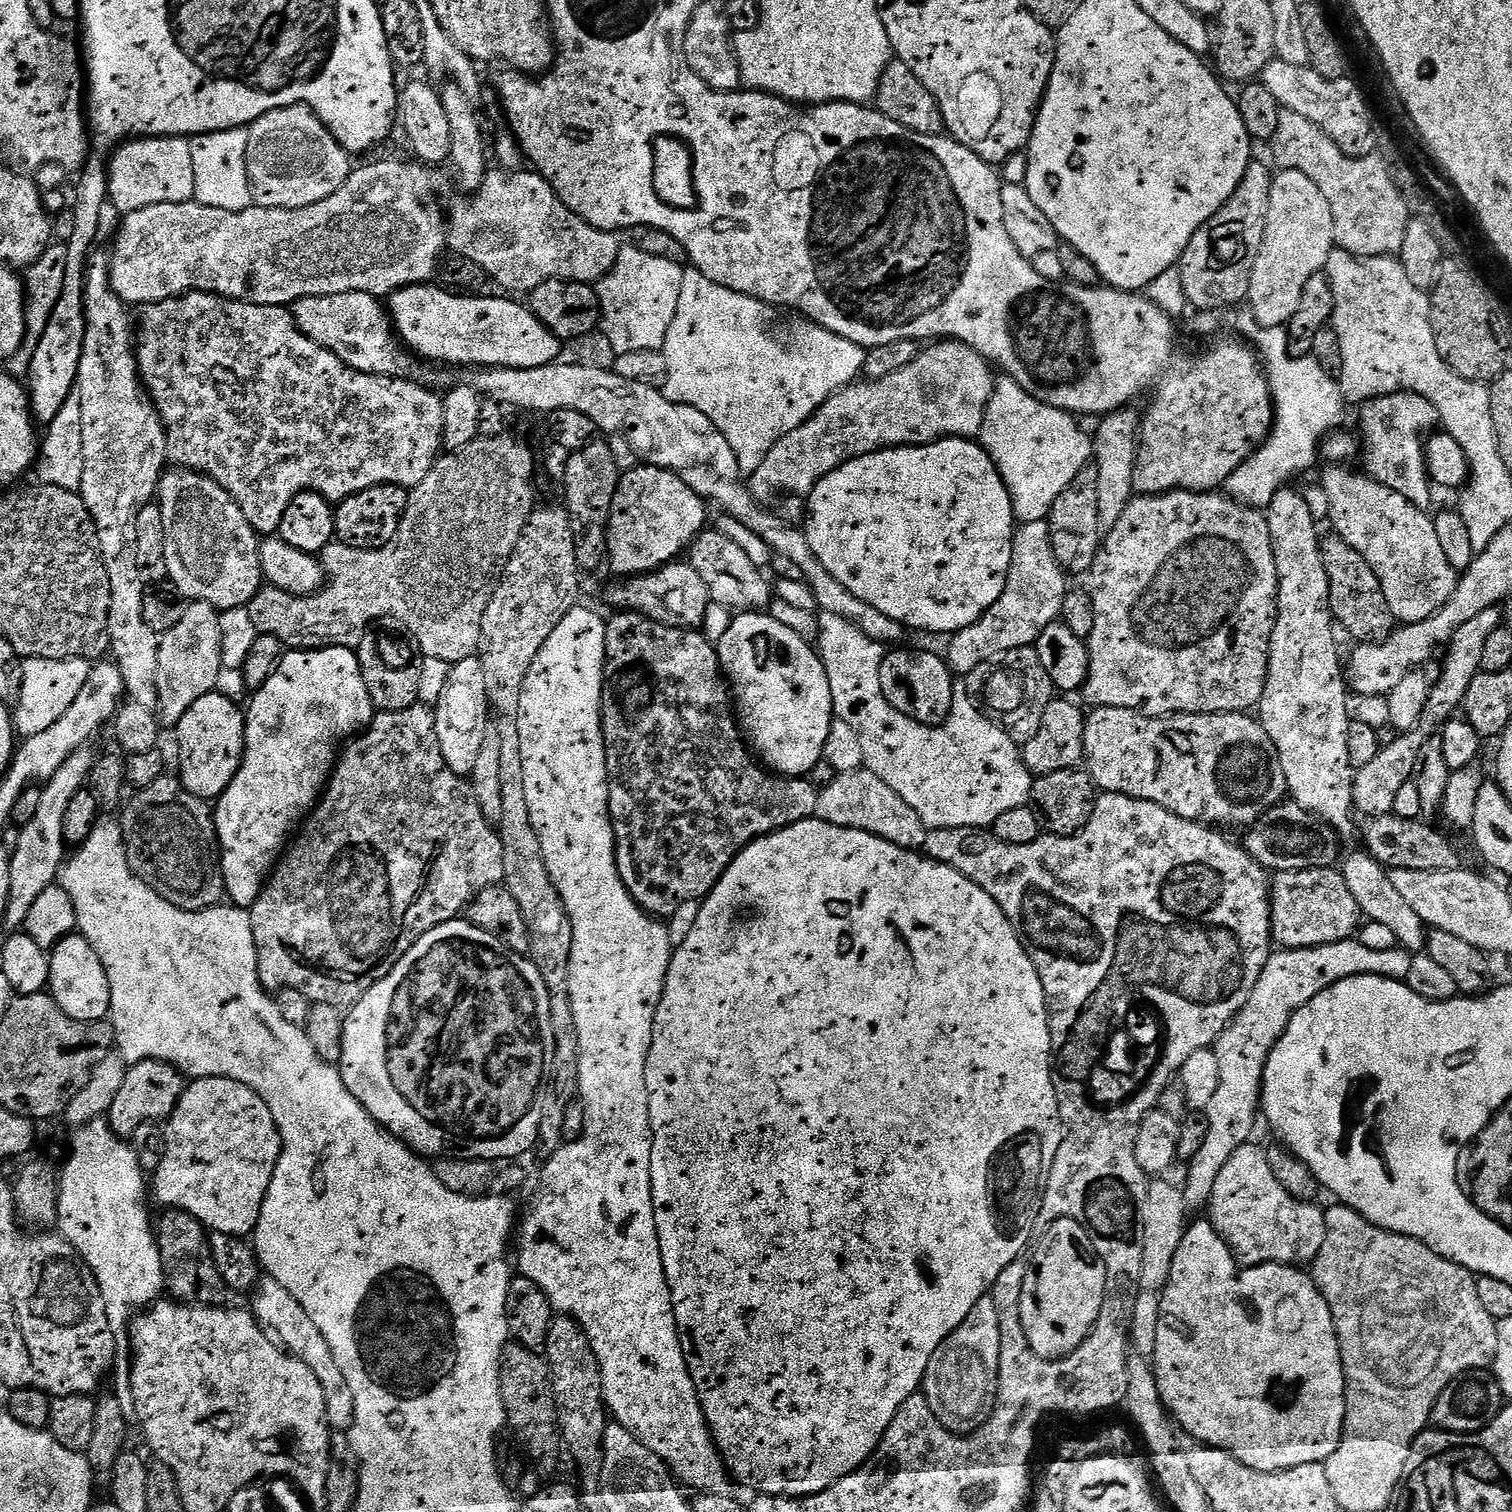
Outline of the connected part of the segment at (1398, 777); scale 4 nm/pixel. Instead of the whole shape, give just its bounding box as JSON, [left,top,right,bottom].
[1352,606,1501,817]

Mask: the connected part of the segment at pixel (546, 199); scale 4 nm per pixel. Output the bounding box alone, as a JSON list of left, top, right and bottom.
[110,160,622,306]

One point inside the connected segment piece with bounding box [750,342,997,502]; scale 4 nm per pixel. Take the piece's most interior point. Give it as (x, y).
(944, 394)

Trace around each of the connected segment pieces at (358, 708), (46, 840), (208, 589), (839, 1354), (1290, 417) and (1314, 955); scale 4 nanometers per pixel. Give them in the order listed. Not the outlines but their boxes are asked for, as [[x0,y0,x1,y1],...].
[[214,648,374,909],[11,750,94,910],[156,469,266,610],[646,818,1061,1496],[1226,318,1346,510],[1182,938,1412,1209]]

